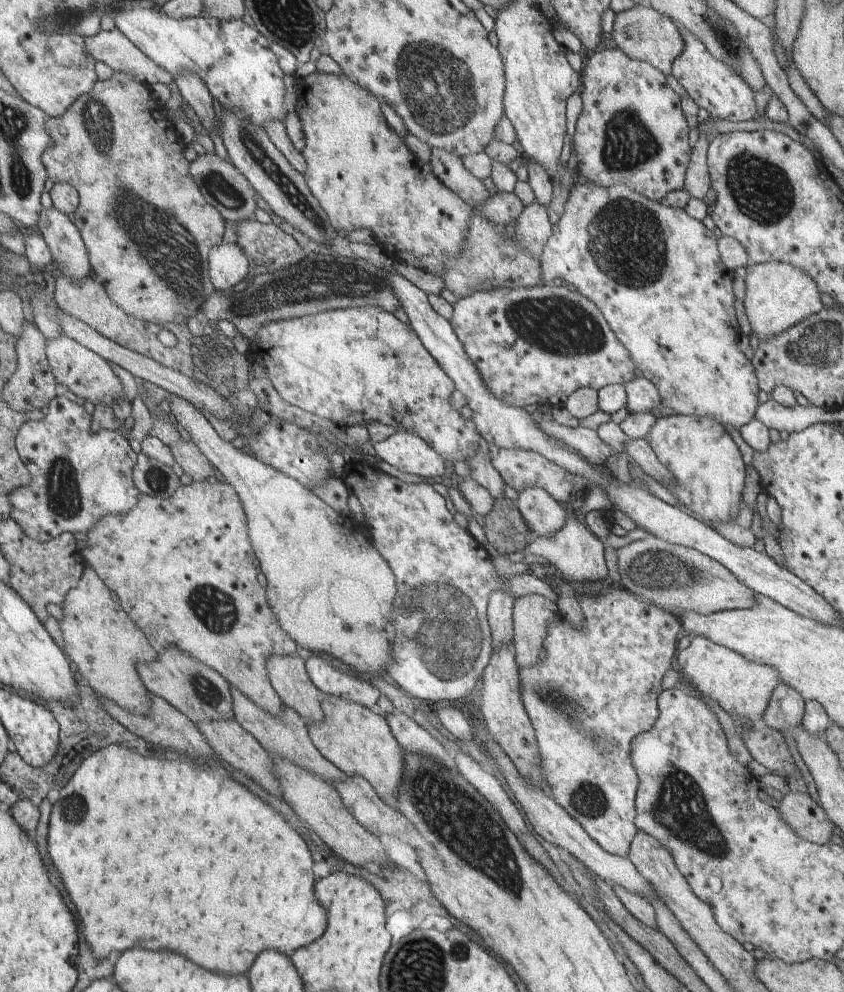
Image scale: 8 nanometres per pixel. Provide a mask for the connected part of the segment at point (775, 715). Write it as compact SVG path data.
M780 682L773 692L773 701L769 702L763 722L768 728L778 732L796 731L803 724L805 700L788 684Z

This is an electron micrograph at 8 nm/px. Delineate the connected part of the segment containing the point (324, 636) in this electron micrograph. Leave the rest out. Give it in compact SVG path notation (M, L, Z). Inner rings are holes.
M172 394L171 402L165 406L179 427L190 434L191 441L210 461L218 475L234 487L238 498L244 503L246 518L249 518L250 538L254 550L257 550L269 605L280 620L282 630L311 653L327 653L357 672L373 676L379 676L383 671L388 672L390 664L394 662L390 642L394 636L392 600L396 596L396 582L392 574L393 568L385 556L372 548L364 536L360 536L360 530L356 530L354 536L354 526L350 520L346 524L346 520L340 518L338 532L338 514L326 502L320 500L309 488L302 486L297 479L282 474L282 471L260 462L253 455L242 452L236 445L220 438L202 411L186 398Z

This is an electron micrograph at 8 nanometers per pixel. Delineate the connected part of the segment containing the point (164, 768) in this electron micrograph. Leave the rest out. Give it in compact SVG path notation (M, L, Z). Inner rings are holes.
M112 743L104 749L95 751L82 762L82 767L72 780L61 791L61 798L53 802L48 832L48 852L50 858L64 878L64 888L70 894L74 906L78 908L78 916L84 922L86 940L92 946L92 953L97 958L108 958L111 952L122 952L134 946L150 948L150 950L174 950L186 954L192 962L206 966L206 970L224 972L224 974L248 974L259 954L266 949L280 951L291 956L296 950L310 945L328 926L328 911L317 900L314 889L314 866L308 844L302 836L268 802L250 792L246 786L236 782L230 774L216 761L194 760L190 757L178 756L178 759L142 756L135 749ZM176 812L176 814L172 814ZM110 862L112 862L112 884L110 888Z

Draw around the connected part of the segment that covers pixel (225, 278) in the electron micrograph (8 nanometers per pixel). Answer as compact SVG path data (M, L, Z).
M220 243L209 253L209 277L218 290L230 290L248 276L249 259L237 245Z

